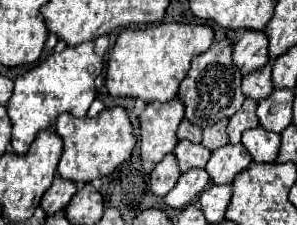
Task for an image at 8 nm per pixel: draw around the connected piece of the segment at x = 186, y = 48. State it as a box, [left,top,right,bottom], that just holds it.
[107,23,215,103]

